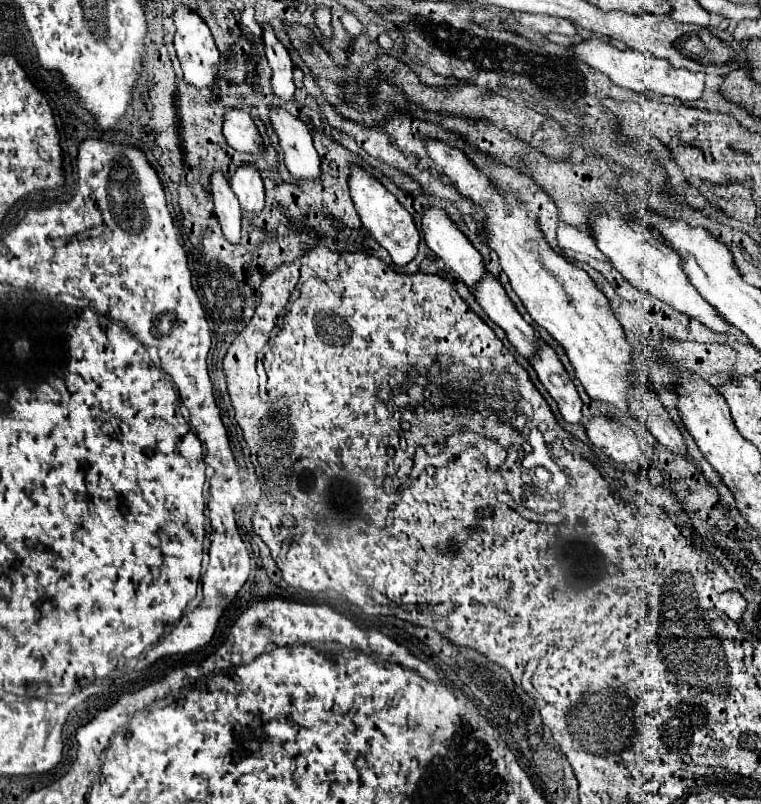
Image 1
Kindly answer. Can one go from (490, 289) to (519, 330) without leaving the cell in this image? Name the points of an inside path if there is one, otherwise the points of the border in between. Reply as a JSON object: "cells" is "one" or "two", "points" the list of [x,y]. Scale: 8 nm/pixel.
{"cells":"one","points":[[514,332]]}

